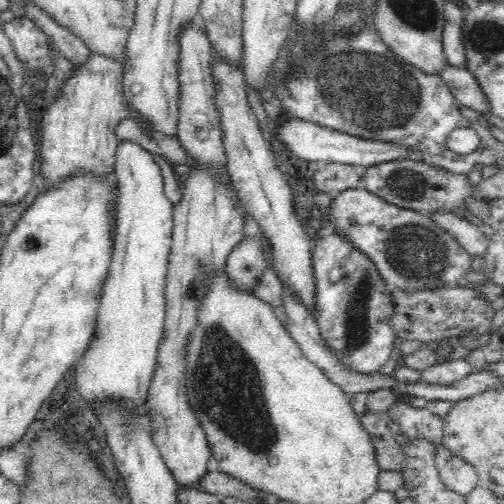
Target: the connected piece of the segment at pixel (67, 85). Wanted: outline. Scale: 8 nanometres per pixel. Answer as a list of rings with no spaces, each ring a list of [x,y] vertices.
[[[90,50],[88,54],[88,60],[84,60],[80,65],[74,65],[70,76],[62,82],[62,86],[58,88],[58,95],[56,96],[55,102],[47,108],[47,111],[43,115],[42,121],[42,134],[44,139],[42,140],[42,146],[40,148],[40,154],[43,160],[41,160],[41,177],[45,178],[45,186],[50,186],[50,184],[56,184],[60,178],[66,178],[66,176],[72,176],[76,172],[89,172],[90,174],[95,174],[96,176],[101,176],[104,178],[106,174],[110,174],[114,170],[115,156],[117,153],[118,139],[114,135],[114,126],[118,124],[121,120],[132,117],[134,111],[125,102],[125,97],[123,96],[123,65],[124,61],[116,60],[113,56],[104,56],[103,54],[98,54]]]

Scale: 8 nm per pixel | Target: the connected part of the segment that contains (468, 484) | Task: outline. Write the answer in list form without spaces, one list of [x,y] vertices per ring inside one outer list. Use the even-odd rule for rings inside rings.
[[[442,445],[435,452],[435,466],[442,483],[450,491],[466,497],[477,487],[475,469]]]

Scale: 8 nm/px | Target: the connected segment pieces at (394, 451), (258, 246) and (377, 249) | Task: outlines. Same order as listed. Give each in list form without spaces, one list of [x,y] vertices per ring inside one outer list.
[[[366,406],[359,417],[362,427],[372,437],[374,451],[376,452],[376,463],[380,471],[392,470],[404,472],[406,466],[406,455],[404,448],[398,445],[390,428],[380,414],[376,414]]]
[[[246,235],[226,256],[223,272],[230,281],[230,287],[236,291],[253,293],[268,266],[270,262],[265,253],[264,241]]]
[[[359,185],[333,198],[329,208],[329,219],[340,235],[348,237],[352,245],[374,262],[390,290],[436,291],[442,287],[467,286],[467,274],[472,270],[471,264],[474,257],[426,213],[390,204]]]

